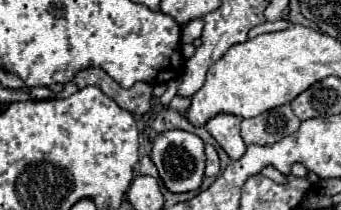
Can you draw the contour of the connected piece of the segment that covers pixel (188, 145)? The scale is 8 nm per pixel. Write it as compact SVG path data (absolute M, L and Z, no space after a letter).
M167 130L153 140L151 158L159 170L163 184L171 192L189 192L189 190L197 190L201 186L203 170L205 170L205 152L203 150L205 150L203 140L185 130Z

